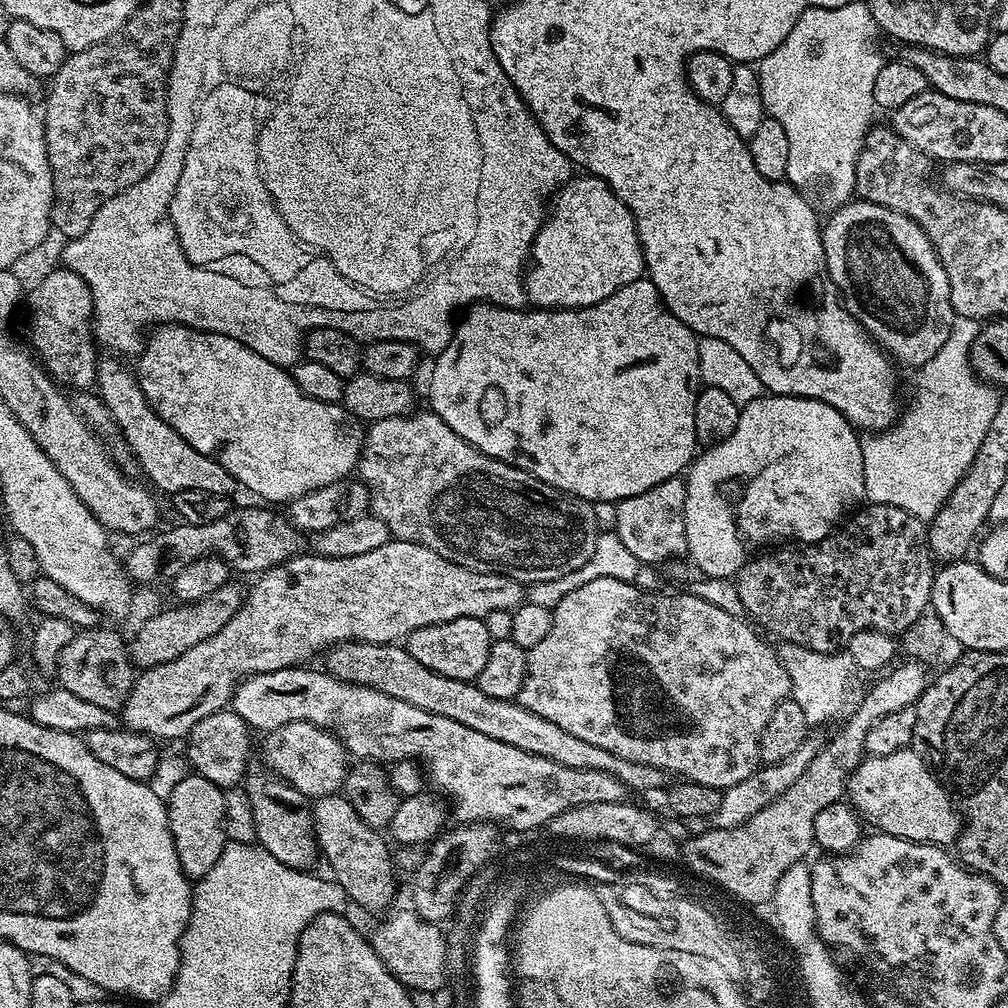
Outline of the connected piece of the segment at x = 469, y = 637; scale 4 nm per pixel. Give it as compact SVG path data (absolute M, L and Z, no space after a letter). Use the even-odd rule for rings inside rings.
M478 616L454 618L450 622L422 626L406 637L408 653L422 666L455 680L471 680L475 682L478 674L482 674L482 666L486 666L486 658L490 654L492 638L487 632L485 621Z

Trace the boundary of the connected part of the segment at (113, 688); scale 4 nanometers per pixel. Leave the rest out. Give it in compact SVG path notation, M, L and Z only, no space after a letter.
M97 626L87 630L77 631L76 637L62 650L62 654L56 663L55 675L60 676L59 687L76 694L85 702L92 702L97 706L105 707L106 710L116 712L124 707L126 698L130 694L138 675L131 656L128 655L128 644L112 628Z

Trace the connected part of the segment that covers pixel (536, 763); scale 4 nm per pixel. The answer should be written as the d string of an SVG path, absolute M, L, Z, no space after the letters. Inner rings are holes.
M312 666L283 668L245 676L236 685L230 708L245 720L250 729L260 731L260 734L270 733L278 726L286 726L290 722L310 722L319 728L328 729L339 738L345 752L357 752L357 757L381 766L393 766L400 760L419 761L426 773L427 783L437 793L450 798L451 815L455 819L457 816L460 824L505 824L516 832L528 832L531 828L543 829L555 816L574 806L625 799L624 783L602 770L573 770L550 758L526 754L526 750L518 750L518 746L506 746L506 742L498 742L498 738L478 734L478 730L470 730L470 726L462 726L462 722L454 718L430 714L418 706L410 706L410 702L402 702L402 698L387 696L361 684L348 684L337 676L328 675L327 671L315 672L308 667Z

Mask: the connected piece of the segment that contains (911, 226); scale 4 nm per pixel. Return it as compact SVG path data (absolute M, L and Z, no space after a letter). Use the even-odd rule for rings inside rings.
M853 198L829 216L832 217L823 221L820 233L822 250L826 250L828 277L842 297L845 310L897 365L909 364L912 370L918 370L930 362L942 346L946 346L946 338L950 338L950 330L958 319L950 302L950 282L946 278L946 270L930 238L926 238L922 226L908 216L869 200Z

